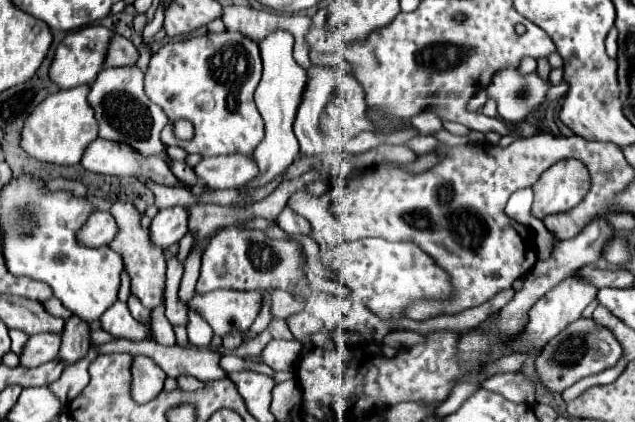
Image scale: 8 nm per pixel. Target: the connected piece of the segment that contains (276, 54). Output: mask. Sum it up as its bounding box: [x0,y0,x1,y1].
[244,29,306,187]

